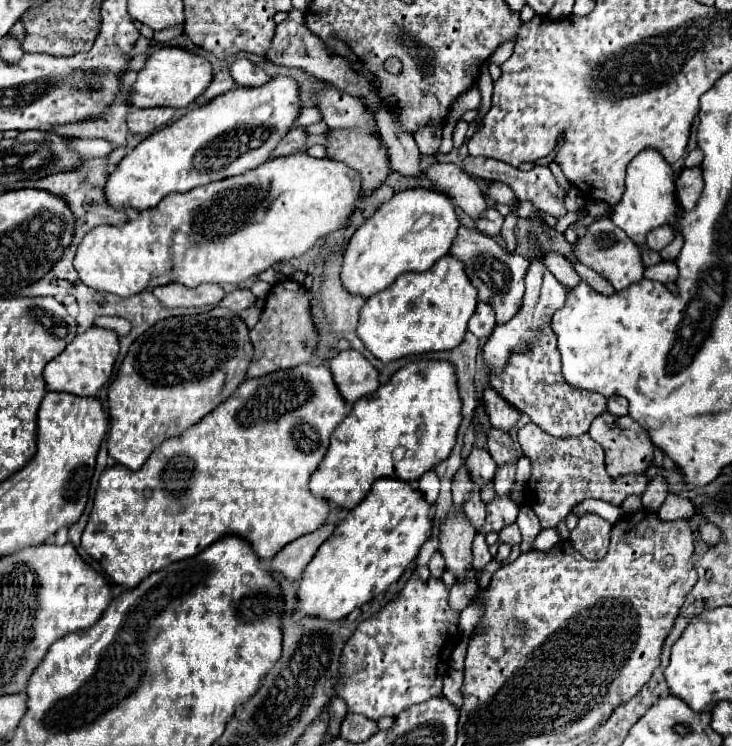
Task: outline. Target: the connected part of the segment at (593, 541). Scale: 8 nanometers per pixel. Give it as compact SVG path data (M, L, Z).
M588 512L580 518L578 526L570 532L570 542L584 558L600 560L608 550L610 530L612 530L610 522L606 522L598 514Z

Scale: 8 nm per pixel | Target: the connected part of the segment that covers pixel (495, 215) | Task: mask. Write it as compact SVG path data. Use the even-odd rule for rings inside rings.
M488 206L484 218L478 218L478 220L476 220L476 228L478 228L482 234L486 234L486 236L490 236L490 234L500 234L502 224L504 224L504 216L502 216L494 206Z

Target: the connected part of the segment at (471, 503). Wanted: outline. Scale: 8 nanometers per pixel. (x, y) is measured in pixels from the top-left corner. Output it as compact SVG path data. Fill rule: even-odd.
M474 486L474 492L470 496L470 500L464 504L464 514L468 516L468 520L472 522L474 530L480 532L482 524L484 524L484 516L486 516L486 506L480 500L480 488Z

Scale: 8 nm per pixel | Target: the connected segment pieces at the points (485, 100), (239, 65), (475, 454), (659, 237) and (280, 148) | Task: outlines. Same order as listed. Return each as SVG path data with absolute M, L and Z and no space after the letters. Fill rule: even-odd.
M484 62L484 66L482 66L482 74L480 74L480 78L478 78L478 86L480 86L480 92L482 92L482 104L478 106L480 116L476 118L476 124L480 124L482 116L484 116L486 110L490 108L490 100L492 100L492 78L490 78L490 74L488 74L488 62Z
M238 56L232 62L232 76L240 86L260 86L268 82L268 74L246 56Z
M474 446L470 450L470 454L466 456L466 466L468 466L476 486L482 488L482 486L494 482L494 474L496 474L498 466L496 466L496 462L492 462L492 456L486 450Z
M666 224L666 226L660 226L660 228L652 230L652 232L648 234L646 244L648 244L652 250L662 250L662 248L666 248L672 240L674 240L674 230L672 230L672 226Z
M296 126L280 140L280 144L274 150L274 156L286 156L286 154L292 154L292 152L298 152L300 148L306 146L306 140L308 140L306 130L302 126Z

